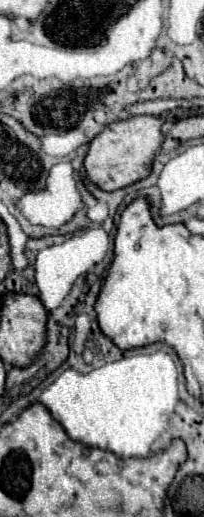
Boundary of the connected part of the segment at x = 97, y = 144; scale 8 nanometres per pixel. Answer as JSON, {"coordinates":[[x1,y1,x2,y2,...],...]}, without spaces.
{"coordinates":[[134,115,106,125,106,129,96,135,88,147,88,155,84,159,88,179,104,191,116,191,148,177,152,173,156,151,164,143,162,123,164,119,156,115]]}

